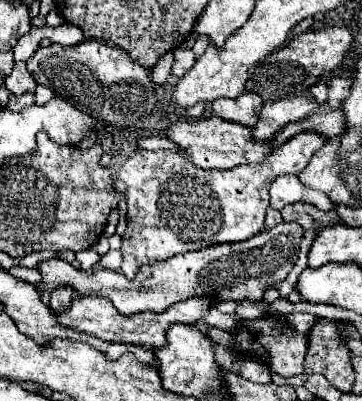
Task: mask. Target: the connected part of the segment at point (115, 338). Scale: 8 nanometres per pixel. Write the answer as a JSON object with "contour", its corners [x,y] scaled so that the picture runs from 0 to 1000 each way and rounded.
{"contour":[[[215,741],[193,756],[188,776],[160,781],[160,805],[309,855],[376,855],[376,860],[392,855],[414,865],[453,865],[459,825],[486,805],[514,805],[514,761],[481,756],[453,781],[376,781],[348,791],[348,786],[331,786],[315,771],[309,751],[293,741]]]}

